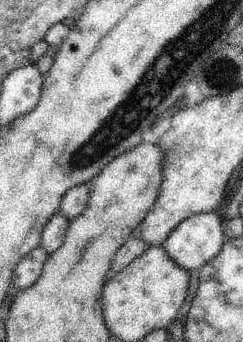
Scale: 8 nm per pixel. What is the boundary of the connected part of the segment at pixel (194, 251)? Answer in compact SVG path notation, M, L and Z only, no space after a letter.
M200 213L183 220L161 244L169 257L187 271L201 269L216 258L225 243L222 218Z

